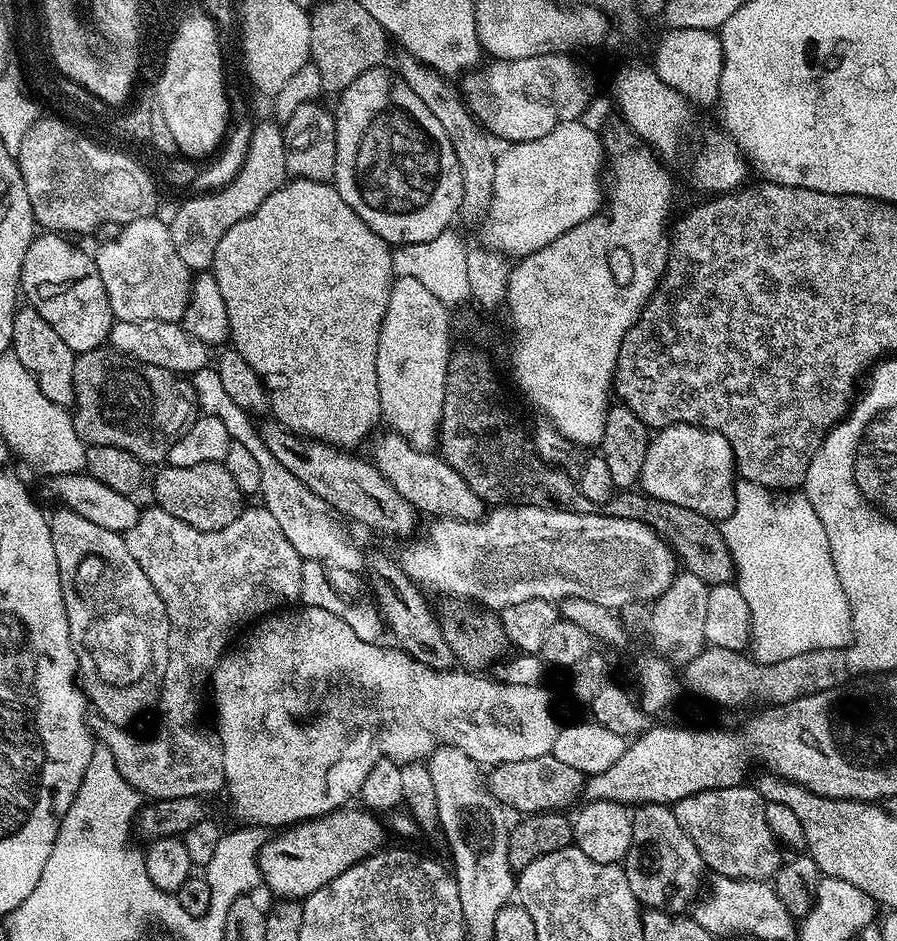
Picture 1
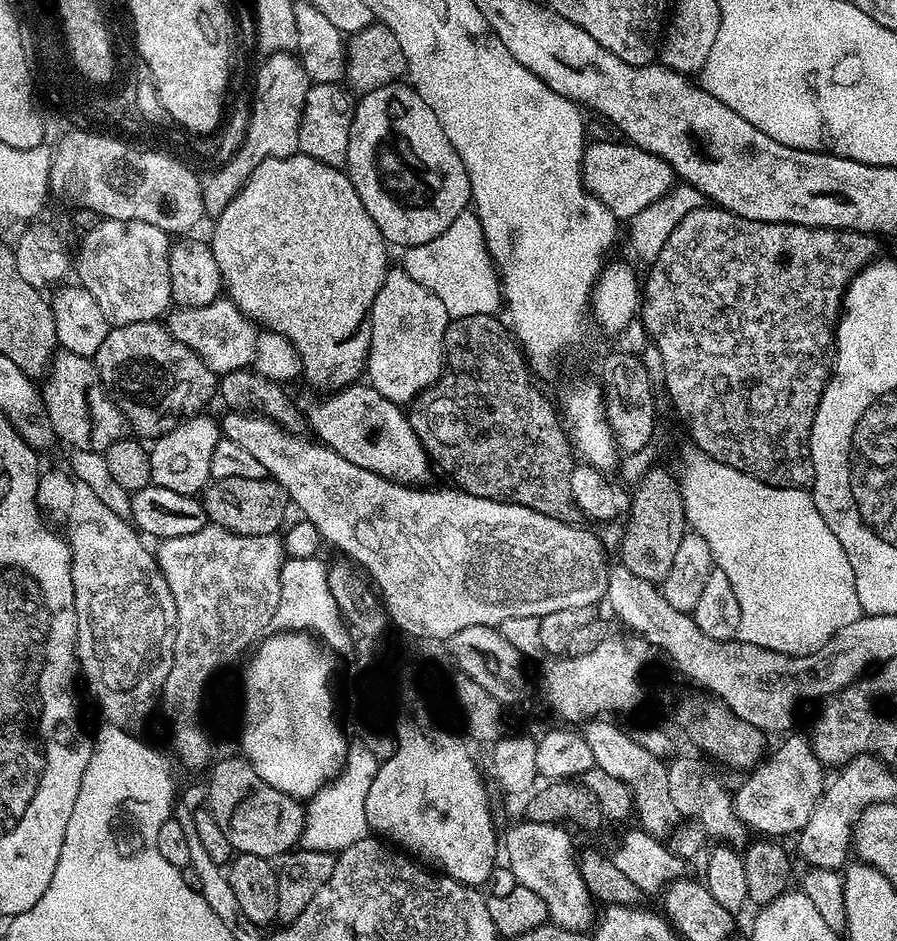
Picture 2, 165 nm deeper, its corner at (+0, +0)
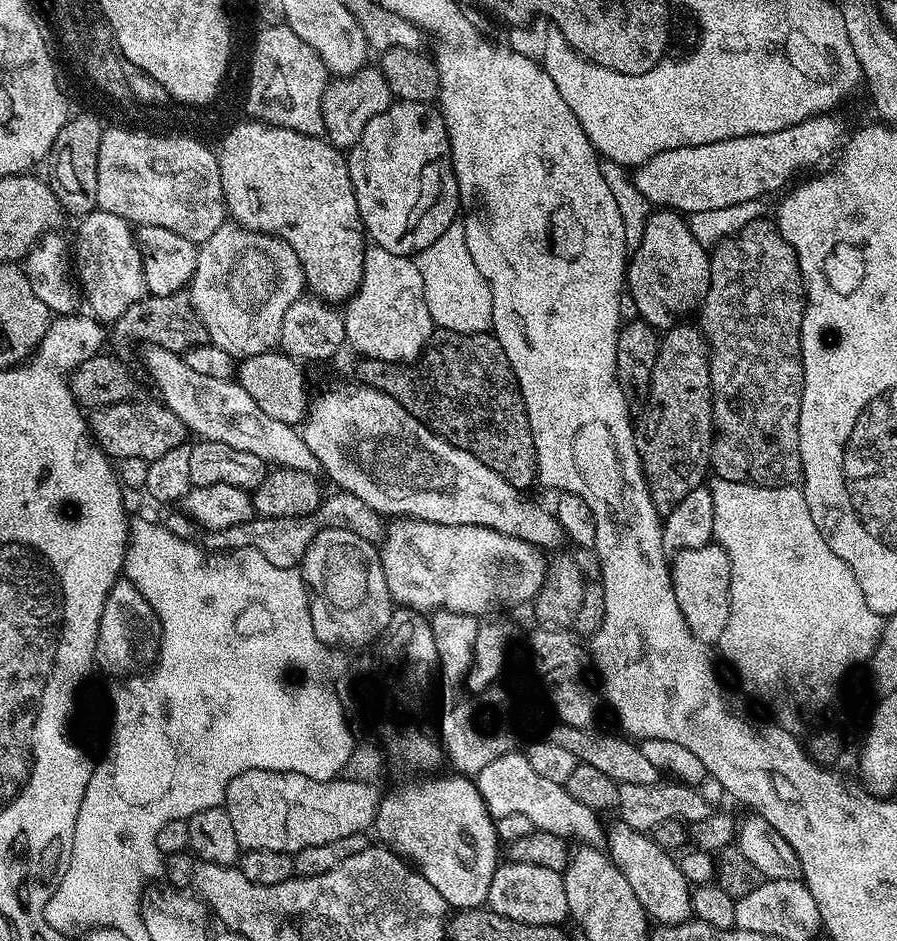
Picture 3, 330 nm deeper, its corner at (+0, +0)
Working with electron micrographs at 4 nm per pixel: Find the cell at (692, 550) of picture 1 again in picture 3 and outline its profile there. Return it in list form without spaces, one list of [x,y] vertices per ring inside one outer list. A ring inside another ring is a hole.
[[[436,328],[425,344],[424,351],[420,353],[420,359],[413,360],[410,364],[382,362],[381,359],[369,356],[357,361],[355,379],[359,383],[382,394],[390,394],[390,398],[394,398],[394,402],[398,402],[402,410],[410,410],[410,414],[414,414],[418,422],[449,440],[456,448],[474,454],[474,458],[490,466],[494,474],[502,474],[502,478],[506,478],[510,486],[528,490],[532,483],[537,483],[536,447],[530,430],[530,418],[524,405],[522,390],[518,386],[518,378],[495,335],[488,332],[462,334]]]

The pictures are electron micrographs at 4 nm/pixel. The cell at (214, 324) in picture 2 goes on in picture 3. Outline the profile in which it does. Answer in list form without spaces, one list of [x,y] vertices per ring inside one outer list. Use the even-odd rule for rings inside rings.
[[[226,222],[196,253],[196,269],[192,275],[190,295],[192,308],[198,314],[202,326],[206,326],[208,339],[214,346],[226,350],[237,361],[273,351],[280,343],[282,320],[286,310],[305,295],[304,271],[298,262],[298,254],[280,236],[271,232],[255,232],[235,222]]]

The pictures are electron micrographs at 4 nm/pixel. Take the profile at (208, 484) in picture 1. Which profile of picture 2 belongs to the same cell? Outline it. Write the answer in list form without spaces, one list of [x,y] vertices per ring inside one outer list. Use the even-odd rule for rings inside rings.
[[[222,478],[212,480],[202,493],[204,512],[209,521],[217,528],[225,528],[228,532],[242,534],[243,536],[275,536],[285,527],[284,515],[290,512],[288,495],[282,490],[277,480],[265,478]]]

